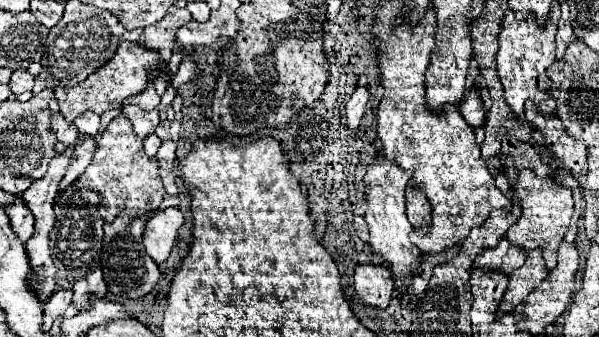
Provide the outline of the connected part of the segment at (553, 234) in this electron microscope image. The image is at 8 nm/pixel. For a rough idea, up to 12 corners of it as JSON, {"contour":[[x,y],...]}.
{"contour":[[521,170],[513,188],[521,218],[505,238],[541,248],[547,268],[573,216],[571,190]]}

